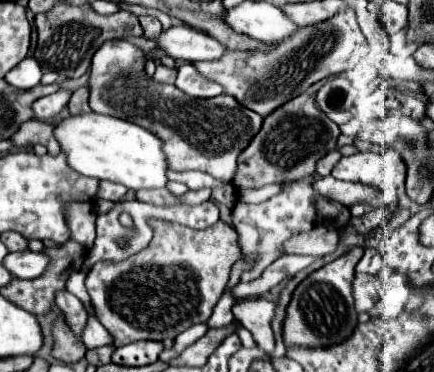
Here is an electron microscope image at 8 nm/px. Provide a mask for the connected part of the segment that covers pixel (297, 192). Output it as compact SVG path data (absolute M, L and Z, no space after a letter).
M298 180L288 182L280 194L272 196L266 202L260 204L238 202L234 206L232 222L236 226L238 244L242 250L240 260L252 260L252 266L246 272L242 272L242 282L256 280L264 272L264 268L268 268L276 258L282 256L282 248L288 238L300 232L308 232L320 222L320 216L312 206L312 196L316 196L316 190L310 186L310 180Z

